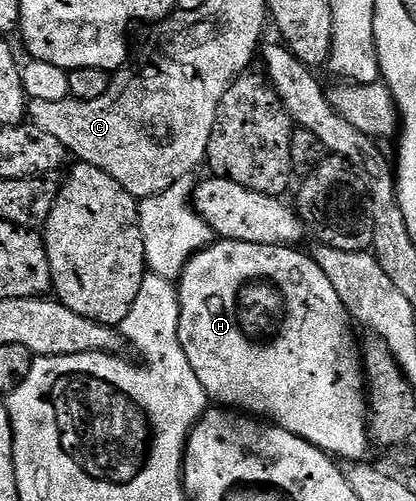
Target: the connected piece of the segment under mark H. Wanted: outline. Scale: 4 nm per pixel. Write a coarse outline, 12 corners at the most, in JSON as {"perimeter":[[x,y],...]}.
{"perimeter":[[216,240],[177,279],[212,403],[367,458],[360,347],[310,253]]}

